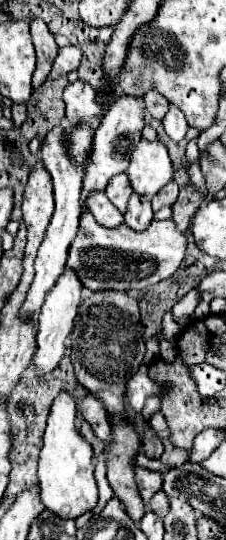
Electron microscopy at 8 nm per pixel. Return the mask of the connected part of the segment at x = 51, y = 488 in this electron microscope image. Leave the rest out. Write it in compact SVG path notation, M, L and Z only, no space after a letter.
M59 394L51 406L45 428L45 446L39 456L41 502L63 520L75 520L97 506L97 482L93 476L93 448L77 430L77 406L69 394Z

